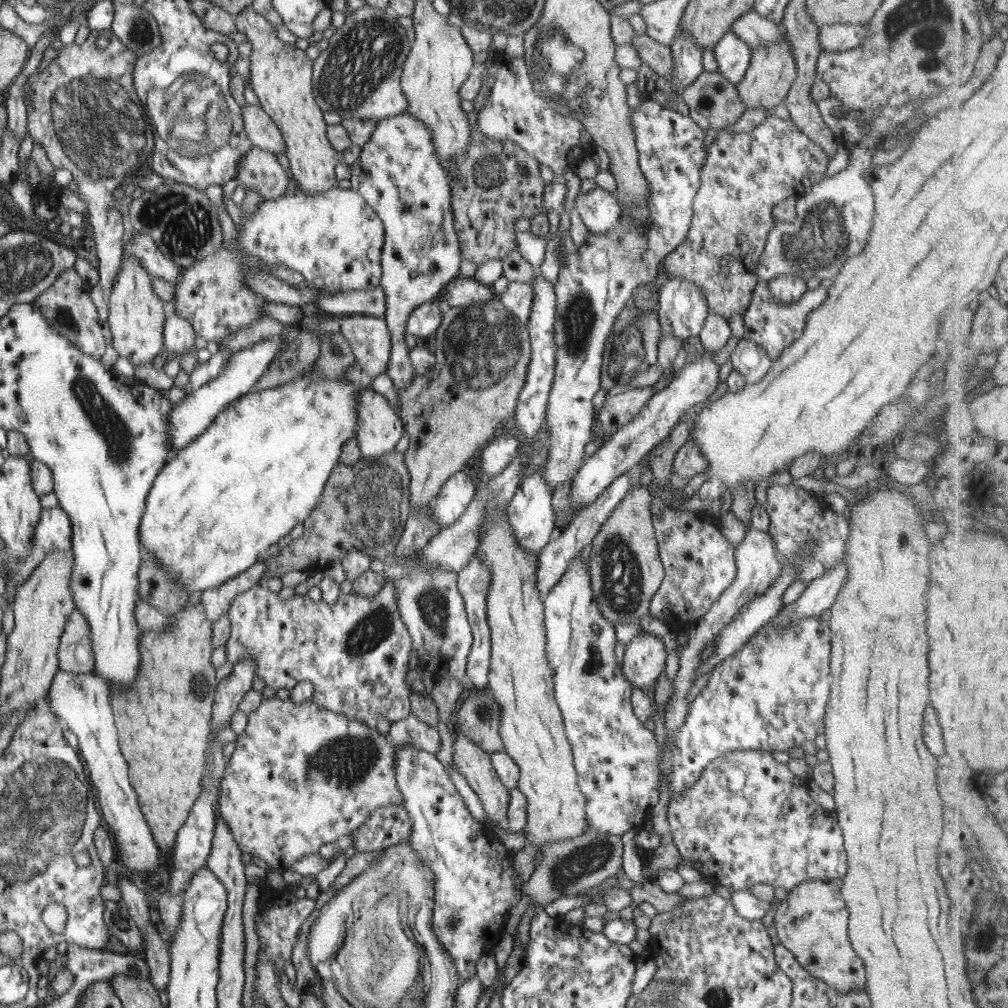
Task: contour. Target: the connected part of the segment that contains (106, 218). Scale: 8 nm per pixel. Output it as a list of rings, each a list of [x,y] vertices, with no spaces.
[[[91,30],[88,38],[83,44],[71,43],[69,45],[64,45],[58,48],[55,52],[52,52],[52,60],[49,64],[42,68],[42,70],[37,70],[24,84],[23,90],[25,90],[24,98],[29,98],[28,92],[31,92],[32,107],[28,108],[28,130],[33,144],[39,144],[46,151],[46,156],[52,163],[54,168],[66,168],[70,170],[73,174],[72,187],[77,193],[87,202],[87,218],[88,222],[93,226],[94,231],[94,244],[96,247],[96,256],[98,256],[98,274],[99,280],[98,284],[101,286],[102,290],[106,295],[110,294],[111,289],[115,285],[115,280],[119,270],[121,269],[123,263],[123,239],[124,239],[124,224],[122,223],[122,215],[120,214],[119,208],[116,205],[125,205],[127,200],[124,195],[124,188],[133,182],[136,178],[144,178],[146,175],[152,173],[152,159],[150,160],[153,148],[155,147],[154,136],[153,136],[153,126],[148,118],[147,110],[142,102],[138,99],[138,93],[136,92],[133,83],[133,70],[135,69],[135,62],[137,61],[137,56],[135,52],[132,52],[116,35],[109,35],[110,44],[106,49],[98,50],[96,46],[96,38],[98,34],[110,34],[107,31]]]

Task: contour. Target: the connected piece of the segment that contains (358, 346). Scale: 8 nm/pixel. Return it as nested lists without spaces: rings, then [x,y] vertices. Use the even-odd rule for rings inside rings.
[[[357,314],[339,320],[340,334],[350,344],[355,361],[368,381],[385,373],[390,361],[390,330],[384,316]]]

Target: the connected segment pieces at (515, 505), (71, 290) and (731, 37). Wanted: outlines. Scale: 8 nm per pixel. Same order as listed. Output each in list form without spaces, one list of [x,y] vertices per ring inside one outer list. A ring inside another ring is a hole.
[[[539,462],[536,472],[530,478],[522,480],[522,484],[516,489],[515,495],[507,507],[509,521],[519,540],[519,545],[535,555],[538,555],[538,552],[553,538],[555,525],[555,512],[551,505],[551,490],[542,475],[544,475],[544,465]]]
[[[74,269],[63,272],[48,290],[41,292],[34,300],[35,305],[41,309],[42,316],[54,331],[68,338],[72,345],[82,350],[82,353],[101,359],[106,342],[102,336],[102,326],[96,314],[96,306],[90,300],[90,291],[86,282],[76,274]]]
[[[734,31],[725,32],[714,46],[719,73],[723,74],[726,80],[737,85],[747,71],[752,51],[749,44],[739,39]]]

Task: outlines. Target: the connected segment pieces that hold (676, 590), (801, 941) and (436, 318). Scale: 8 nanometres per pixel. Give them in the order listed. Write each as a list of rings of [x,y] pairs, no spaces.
[[[656,496],[651,501],[651,513],[665,573],[661,585],[651,598],[649,615],[664,621],[671,632],[688,633],[734,580],[737,573],[736,547],[720,533],[720,522],[711,510],[675,511],[660,496]]]
[[[808,880],[798,884],[796,888],[790,888],[787,900],[775,910],[773,927],[776,928],[779,945],[784,946],[799,963],[812,976],[823,980],[833,986],[838,992],[846,994],[850,990],[866,990],[867,978],[862,960],[852,950],[848,936],[849,912],[845,900],[841,896],[843,880],[822,881]]]
[[[438,300],[428,301],[419,304],[406,321],[406,333],[419,338],[421,342],[435,335],[440,323],[445,306]]]

